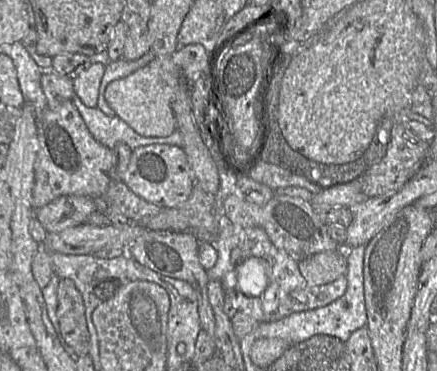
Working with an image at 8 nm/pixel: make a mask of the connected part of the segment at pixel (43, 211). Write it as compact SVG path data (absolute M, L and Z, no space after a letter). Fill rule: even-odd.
M64 195L35 210L35 217L47 233L57 233L86 223L96 210L96 203L90 197Z

